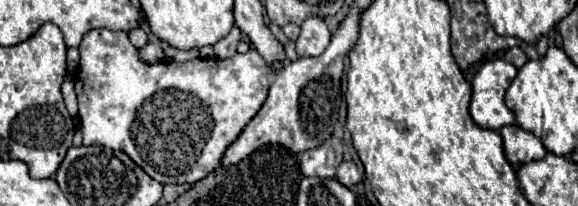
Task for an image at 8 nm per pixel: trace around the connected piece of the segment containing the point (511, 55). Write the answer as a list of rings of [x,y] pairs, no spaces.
[[[512,47],[512,49],[508,49],[506,53],[504,53],[504,59],[508,61],[508,63],[512,63],[512,65],[516,65],[518,69],[528,61],[528,57],[526,57],[526,53],[520,49],[520,47]]]

